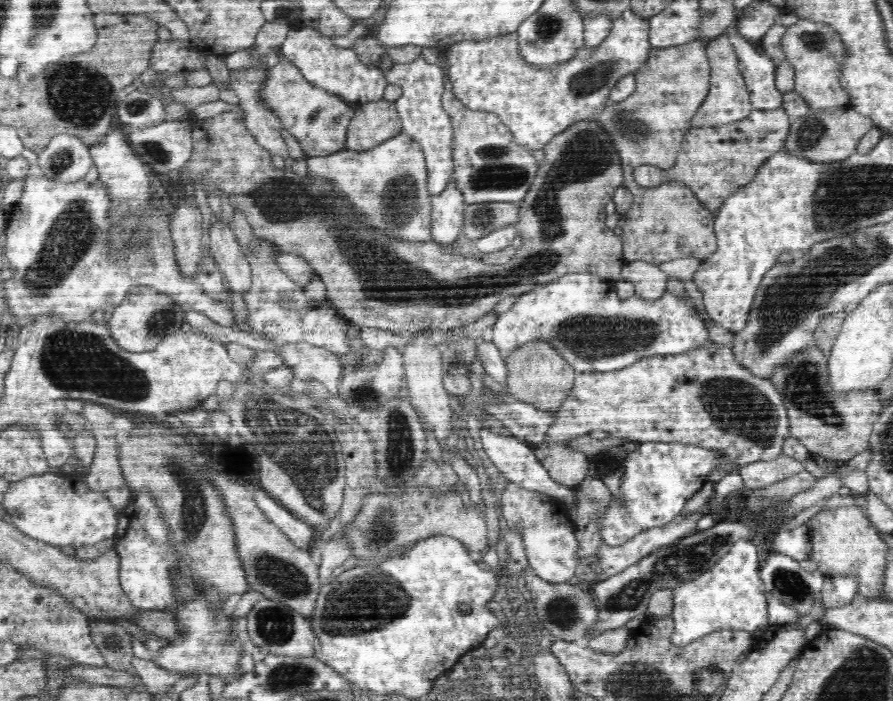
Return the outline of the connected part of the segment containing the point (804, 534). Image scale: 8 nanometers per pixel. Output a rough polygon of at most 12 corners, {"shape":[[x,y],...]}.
{"shape":[[808,522],[772,539],[774,551],[806,560],[811,557]]}

